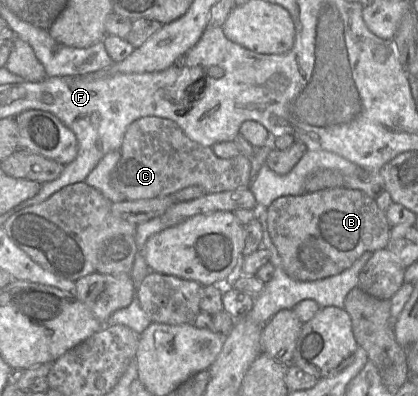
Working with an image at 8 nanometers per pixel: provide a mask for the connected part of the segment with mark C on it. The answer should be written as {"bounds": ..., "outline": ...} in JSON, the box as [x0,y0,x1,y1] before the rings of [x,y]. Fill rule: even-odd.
{"bounds":[111,116,252,201],"outline":[[[145,116],[134,121],[126,130],[120,153],[120,160],[111,173],[111,185],[129,201],[173,197],[176,192],[189,186],[200,186],[206,194],[221,193],[249,188],[252,182],[250,158],[243,154],[229,159],[219,158],[212,147],[202,146],[188,138],[174,121],[157,116]]]}

